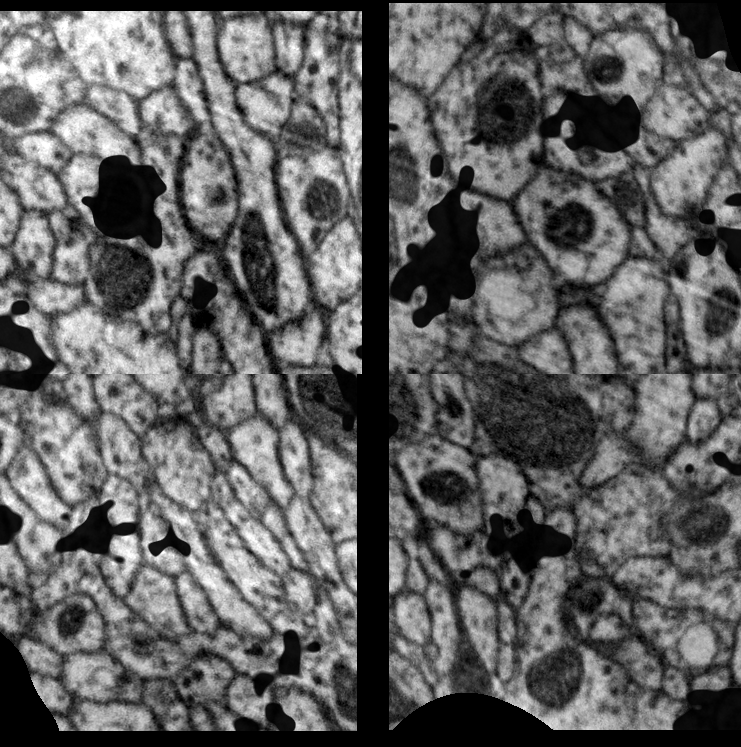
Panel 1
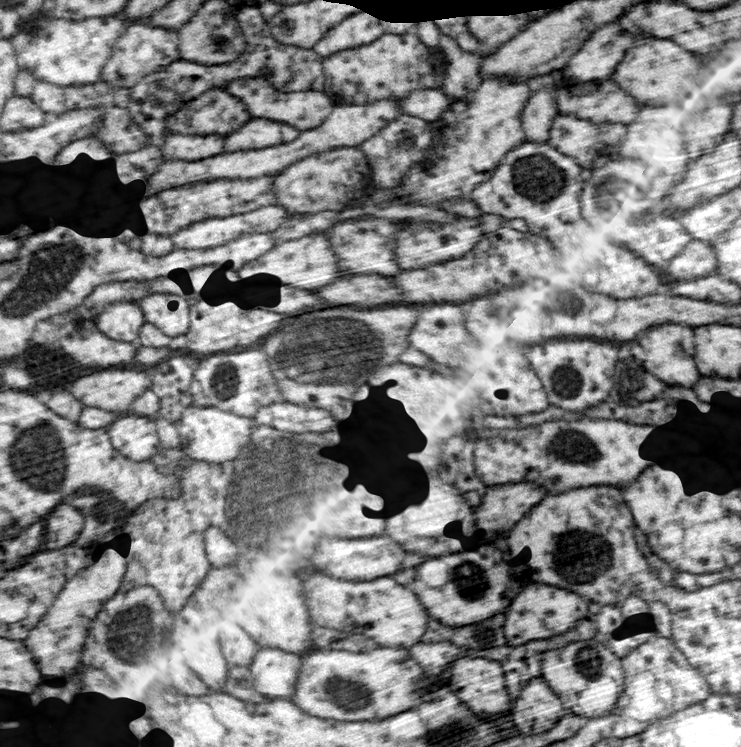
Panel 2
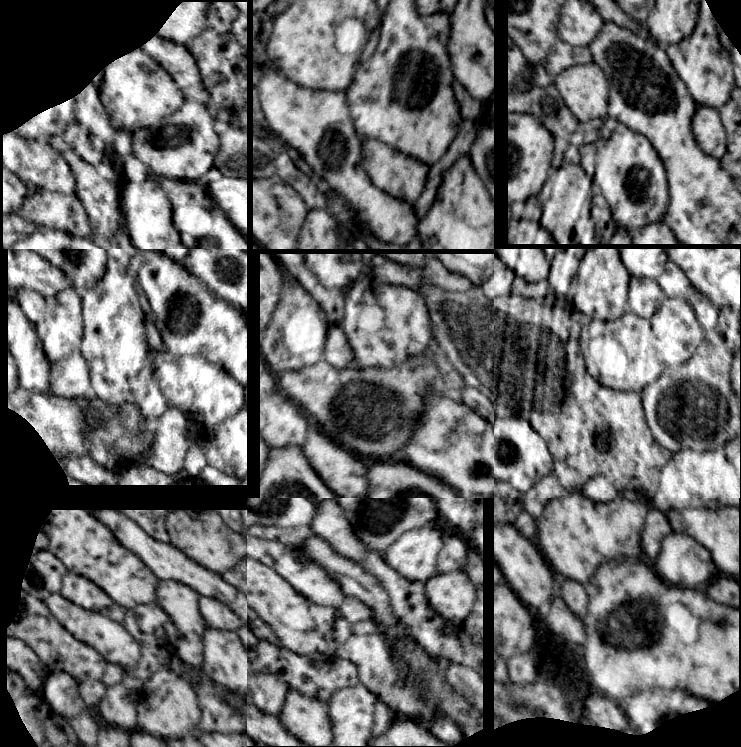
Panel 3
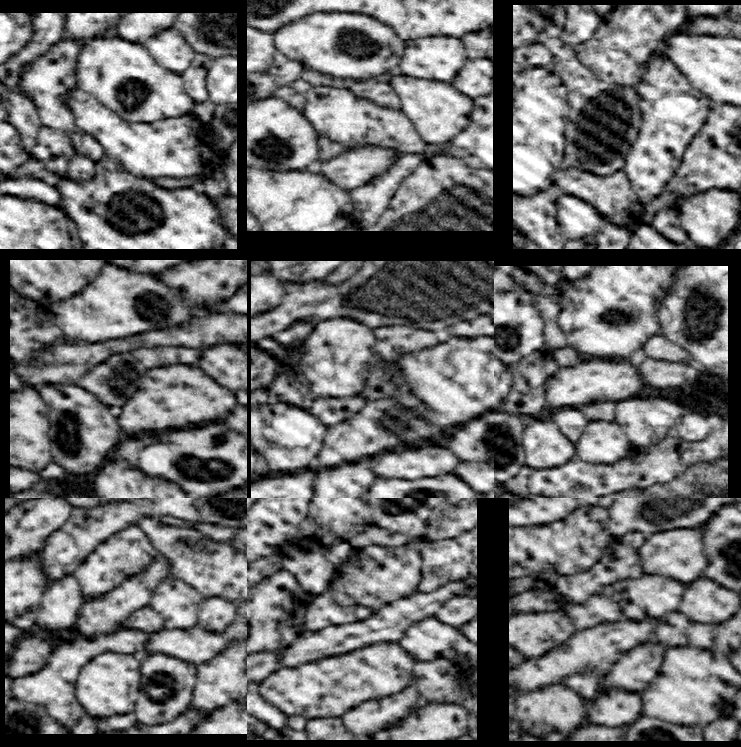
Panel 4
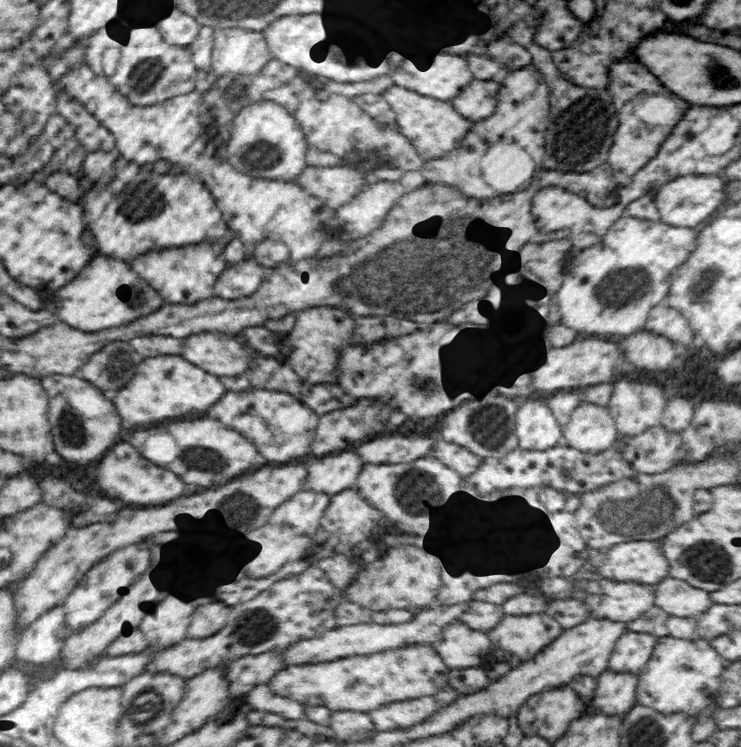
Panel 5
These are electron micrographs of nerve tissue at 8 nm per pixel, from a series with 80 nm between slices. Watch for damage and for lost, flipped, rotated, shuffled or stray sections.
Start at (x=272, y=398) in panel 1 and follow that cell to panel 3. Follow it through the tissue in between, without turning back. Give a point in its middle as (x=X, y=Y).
(x=279, y=427)

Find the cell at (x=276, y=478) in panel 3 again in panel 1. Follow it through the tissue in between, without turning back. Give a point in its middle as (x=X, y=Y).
(x=253, y=443)

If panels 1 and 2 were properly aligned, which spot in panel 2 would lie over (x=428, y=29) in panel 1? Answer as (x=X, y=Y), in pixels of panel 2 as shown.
(x=674, y=506)

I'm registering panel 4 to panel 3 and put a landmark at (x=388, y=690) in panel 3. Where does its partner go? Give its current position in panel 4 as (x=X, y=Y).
(x=680, y=511)

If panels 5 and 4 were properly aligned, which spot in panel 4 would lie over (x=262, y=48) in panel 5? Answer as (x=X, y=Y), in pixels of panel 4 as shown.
(x=265, y=48)

